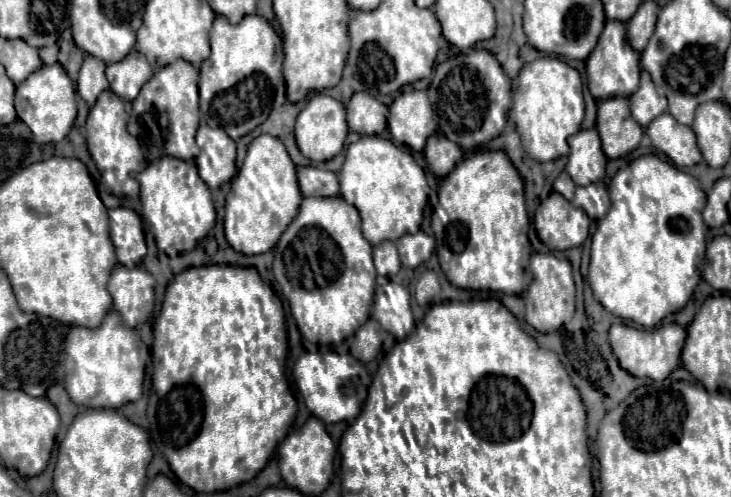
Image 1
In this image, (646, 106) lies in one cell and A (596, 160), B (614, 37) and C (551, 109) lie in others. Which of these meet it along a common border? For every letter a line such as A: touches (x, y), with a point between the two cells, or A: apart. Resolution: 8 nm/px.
A: apart
B: touches (638, 84)
C: apart

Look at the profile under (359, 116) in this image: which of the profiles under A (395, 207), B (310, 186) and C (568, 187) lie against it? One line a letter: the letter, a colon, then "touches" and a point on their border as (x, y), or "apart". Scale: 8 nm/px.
A: touches (372, 134)
B: apart
C: apart

